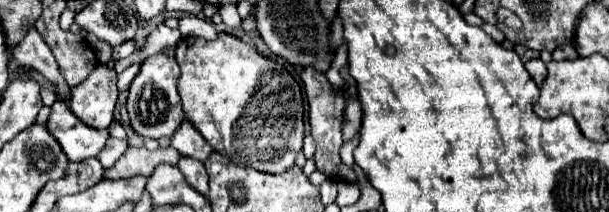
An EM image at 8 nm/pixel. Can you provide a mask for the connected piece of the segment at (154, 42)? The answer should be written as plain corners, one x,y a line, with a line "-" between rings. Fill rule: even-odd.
160,23
160,25
148,35
148,39
146,39
146,43
144,43
139,57
135,63
132,64
132,67
136,67
136,75
139,72
140,66
147,58
162,53
166,47
176,47
178,41
180,41
180,31
178,31
178,29
170,29
170,27
166,27
164,23

